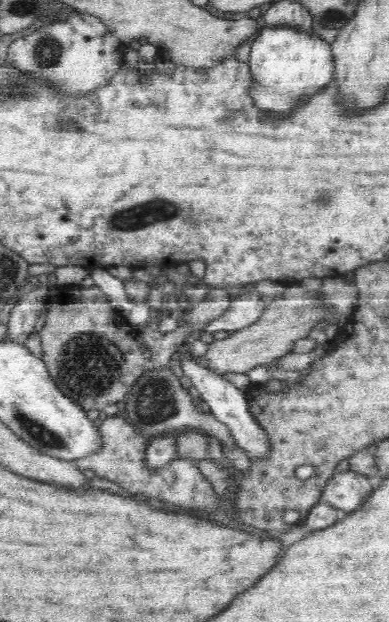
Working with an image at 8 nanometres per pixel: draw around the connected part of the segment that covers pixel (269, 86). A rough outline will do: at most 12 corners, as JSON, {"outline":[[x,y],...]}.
{"outline":[[295,27],[251,40],[252,102],[289,116],[332,82],[329,43]]}

